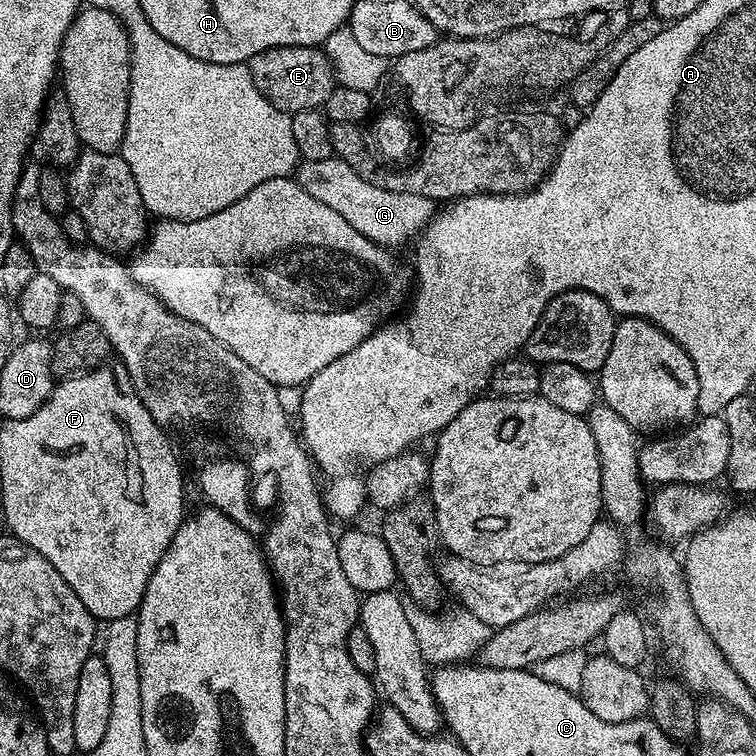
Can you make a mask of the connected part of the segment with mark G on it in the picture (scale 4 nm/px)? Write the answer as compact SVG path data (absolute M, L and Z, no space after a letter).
M338 158L330 160L304 160L294 173L297 184L310 194L310 198L318 198L322 206L330 206L358 230L366 238L389 250L396 250L399 244L415 241L420 233L428 227L434 215L434 201L422 194L406 194L398 190L382 190L382 186L374 186L366 182L346 162Z

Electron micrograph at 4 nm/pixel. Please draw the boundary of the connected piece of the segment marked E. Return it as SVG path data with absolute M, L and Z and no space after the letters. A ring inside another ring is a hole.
M286 46L262 50L246 64L248 72L254 78L254 86L278 110L301 112L311 108L323 109L326 98L338 86L336 72L328 60L328 55L319 47L303 48L302 46Z

